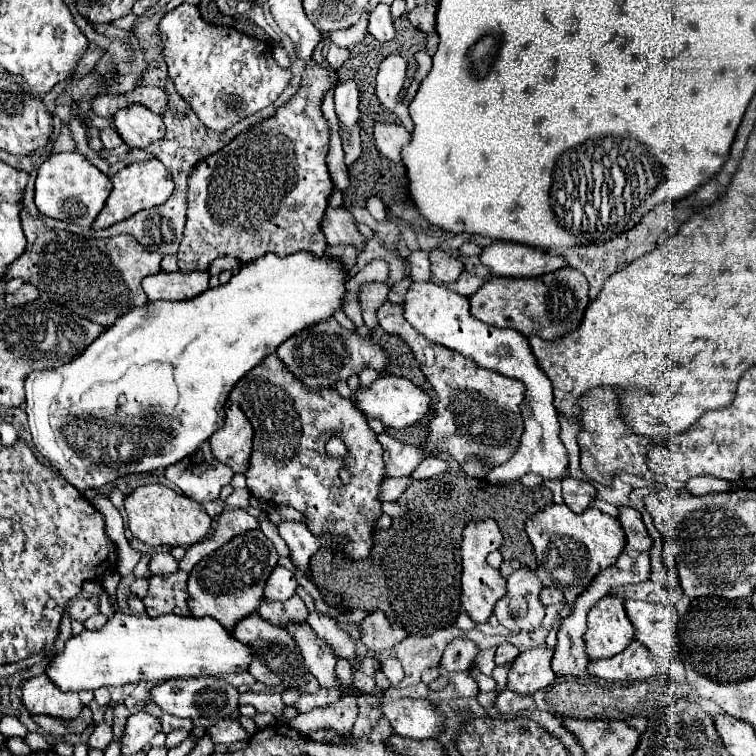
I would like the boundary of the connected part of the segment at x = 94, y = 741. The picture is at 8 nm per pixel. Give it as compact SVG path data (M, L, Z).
M98 723L98 725L94 725L94 731L92 731L92 735L90 735L90 739L88 739L88 745L92 747L92 749L106 749L108 747L108 743L112 741L112 727L110 725L106 725L106 723Z

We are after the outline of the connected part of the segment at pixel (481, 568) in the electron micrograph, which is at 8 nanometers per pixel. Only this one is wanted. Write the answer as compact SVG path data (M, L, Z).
M484 519L468 523L462 531L462 537L462 609L474 623L484 623L492 615L494 603L506 593L506 579L486 563L488 553L496 551L502 545L502 535L494 521Z

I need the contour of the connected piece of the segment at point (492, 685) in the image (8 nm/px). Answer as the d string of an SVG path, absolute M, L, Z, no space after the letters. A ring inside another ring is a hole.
M472 667L472 675L480 687L480 691L496 691L496 681L492 677L486 677L484 673L480 673L476 667Z

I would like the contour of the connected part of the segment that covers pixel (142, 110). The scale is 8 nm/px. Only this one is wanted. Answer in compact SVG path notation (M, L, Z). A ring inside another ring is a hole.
M130 105L114 115L116 129L130 149L146 149L166 135L162 117L150 113L144 105Z

